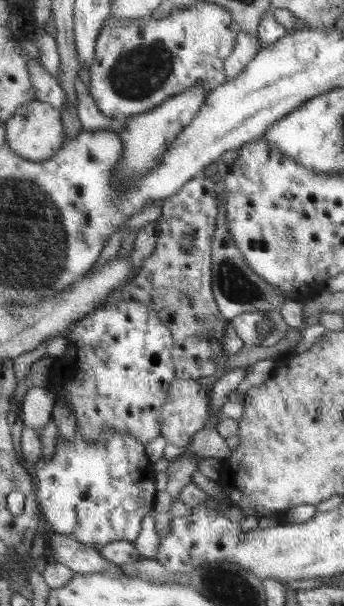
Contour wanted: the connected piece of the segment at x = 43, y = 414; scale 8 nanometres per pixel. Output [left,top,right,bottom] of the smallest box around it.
[22,387,55,429]

